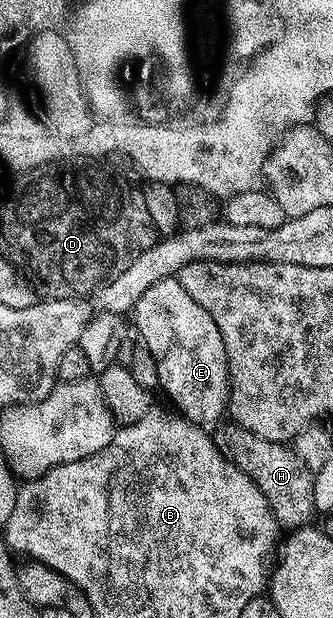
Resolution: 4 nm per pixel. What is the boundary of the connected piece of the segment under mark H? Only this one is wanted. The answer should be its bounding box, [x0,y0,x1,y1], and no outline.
[211,420,316,528]

